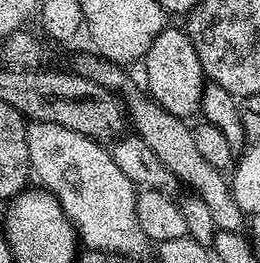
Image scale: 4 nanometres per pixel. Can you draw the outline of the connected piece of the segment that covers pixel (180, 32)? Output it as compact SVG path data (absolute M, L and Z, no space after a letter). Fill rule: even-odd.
M164 27L157 38L153 38L153 46L149 46L145 57L147 64L147 88L152 100L157 101L169 114L191 118L199 112L199 103L203 97L205 77L201 58L197 58L197 50L193 50L193 42L187 37L182 27Z

